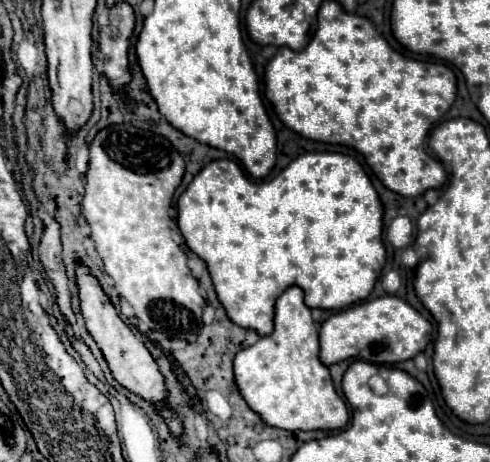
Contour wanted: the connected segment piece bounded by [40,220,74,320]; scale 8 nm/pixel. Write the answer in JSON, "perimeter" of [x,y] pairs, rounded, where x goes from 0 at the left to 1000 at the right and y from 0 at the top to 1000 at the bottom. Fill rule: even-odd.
{"perimeter":[[[102,476],[98,489],[90,494],[86,519],[82,519],[82,567],[94,584],[94,593],[102,597],[102,610],[110,615],[114,632],[118,632],[118,662],[127,671],[127,680],[147,693],[147,667],[143,667],[143,632],[139,632],[139,602],[131,589],[131,571],[127,571],[127,528],[122,528],[122,489],[114,476]]]}

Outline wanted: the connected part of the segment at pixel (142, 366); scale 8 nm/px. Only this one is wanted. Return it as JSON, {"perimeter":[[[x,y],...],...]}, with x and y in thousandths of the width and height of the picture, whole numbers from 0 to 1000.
{"perimeter":[[[159,571],[155,576],[155,615],[159,615],[159,641],[163,641],[163,675],[171,684],[171,701],[176,701],[176,714],[184,719],[184,727],[196,736],[196,745],[204,749],[233,818],[253,835],[261,840],[265,848],[273,848],[278,857],[290,857],[294,866],[306,866],[314,870],[331,900],[339,905],[347,931],[355,944],[367,944],[371,939],[371,913],[367,905],[343,887],[335,879],[335,861],[339,861],[339,840],[335,840],[335,818],[314,784],[314,775],[306,771],[306,762],[298,758],[298,749],[269,723],[265,706],[245,688],[241,671],[229,662],[224,645],[212,636],[204,610],[184,593],[184,580],[171,576],[171,571]]]}

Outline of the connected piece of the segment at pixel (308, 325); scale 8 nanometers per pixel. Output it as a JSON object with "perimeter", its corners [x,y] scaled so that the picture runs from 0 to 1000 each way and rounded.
{"perimeter":[[[592,619],[563,649],[559,719],[531,727],[522,745],[494,753],[478,775],[478,814],[490,853],[498,857],[506,879],[535,900],[543,918],[576,931],[690,931],[706,922],[714,905],[710,879],[686,853],[673,801],[657,788],[649,758],[649,701],[637,693],[633,667],[620,658],[620,628],[608,619]]]}

